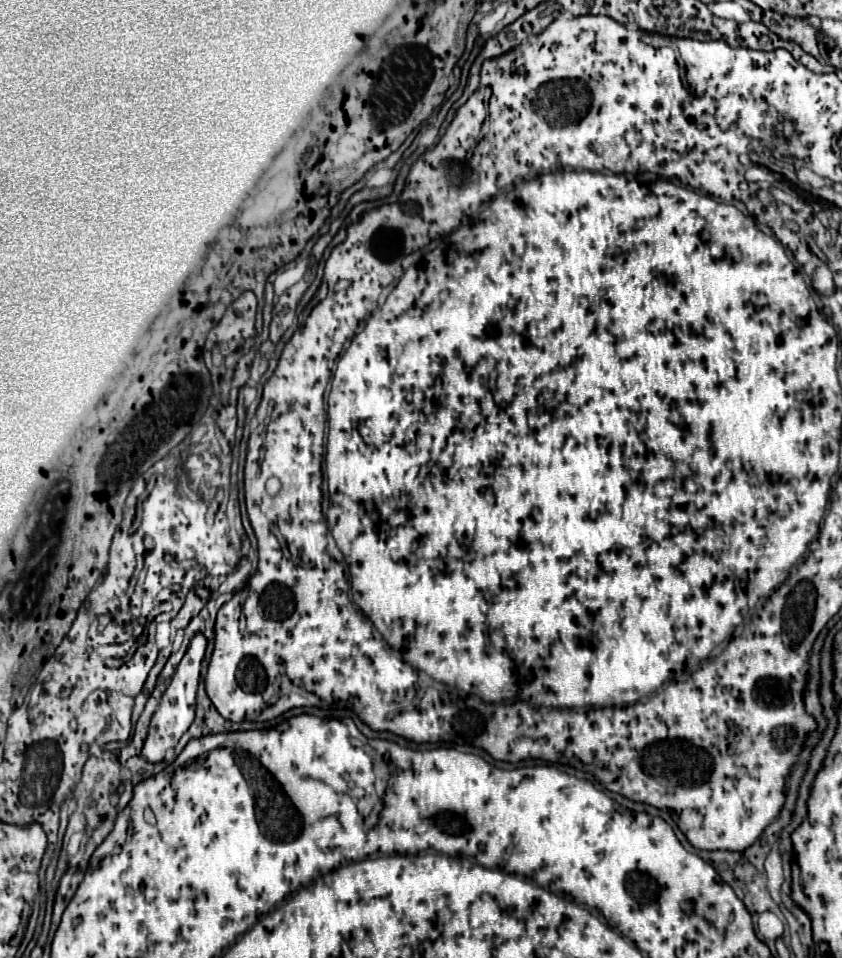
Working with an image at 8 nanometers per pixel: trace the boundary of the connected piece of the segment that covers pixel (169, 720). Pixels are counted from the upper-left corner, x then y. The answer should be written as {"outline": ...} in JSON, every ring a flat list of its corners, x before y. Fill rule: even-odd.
{"outline":[[196,634,182,658,182,662,178,664,172,682,168,684,162,700,160,700,160,708,154,712,152,722,150,722,150,730,148,736,144,740,144,748,142,748,142,756,156,764,164,760,166,750,174,748,178,744,178,740,182,738,182,734,190,728,190,724,194,722,194,706,196,706,196,688,198,688,198,680,200,680,200,662,204,658,206,652,206,638,204,634]]}

